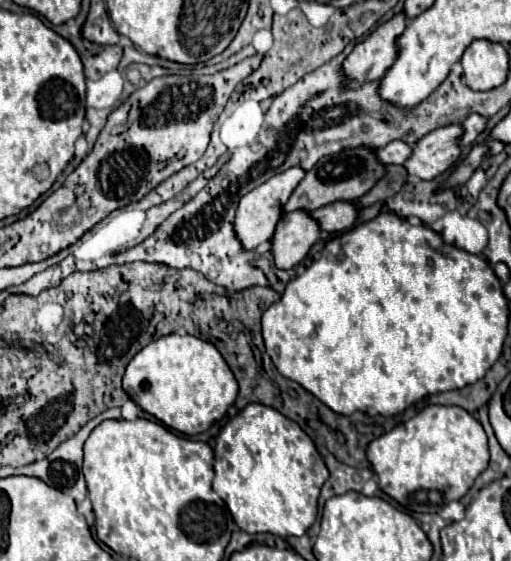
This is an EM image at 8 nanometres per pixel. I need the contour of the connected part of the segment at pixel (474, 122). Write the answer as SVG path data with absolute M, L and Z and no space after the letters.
M473 113L471 117L467 117L467 121L463 123L463 127L465 127L465 135L463 135L461 141L459 141L461 147L471 145L471 143L477 139L477 135L485 131L485 127L487 127L487 117L483 117L483 115L479 115L479 113Z

